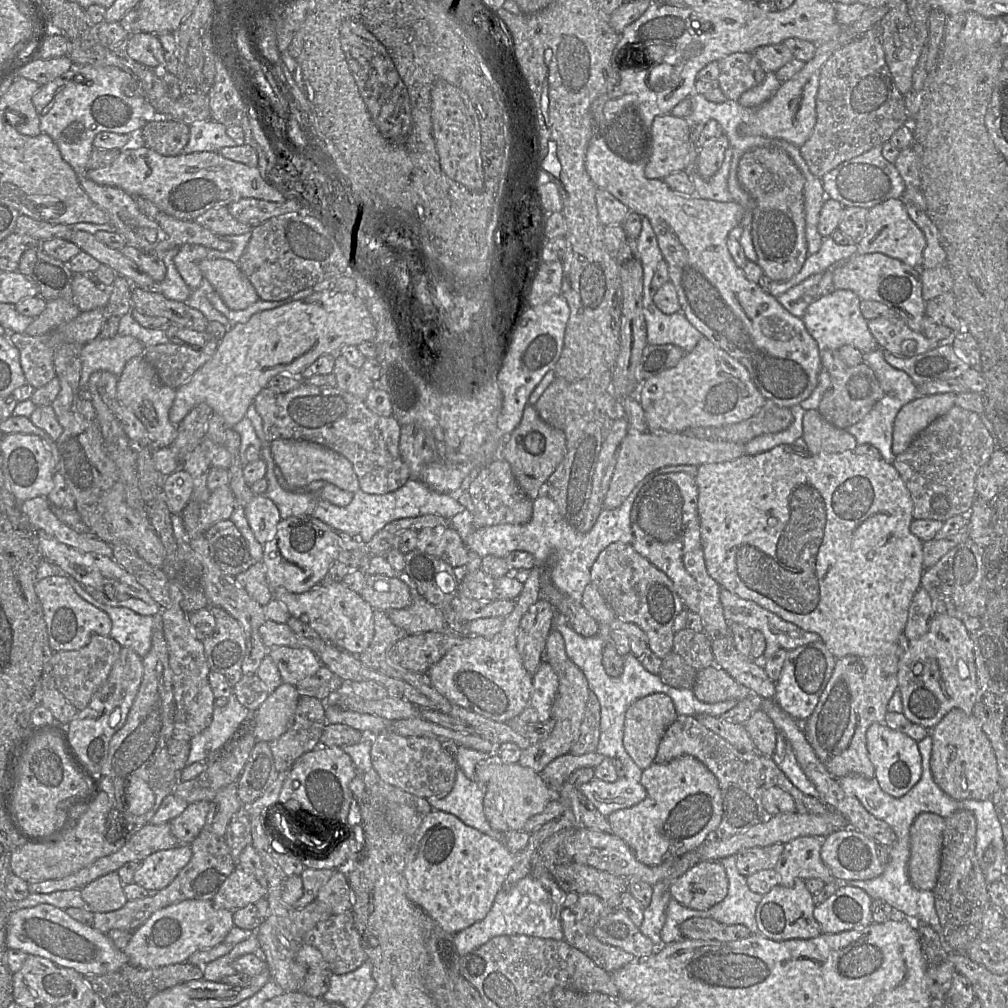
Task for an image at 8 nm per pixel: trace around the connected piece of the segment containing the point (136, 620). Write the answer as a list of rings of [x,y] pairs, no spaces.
[[[67,574],[64,576],[67,577],[70,585],[72,585],[75,592],[83,600],[108,614],[112,622],[112,628],[109,637],[113,638],[116,642],[118,642],[121,647],[127,647],[132,649],[142,658],[149,652],[151,648],[153,629],[155,627],[160,627],[159,616],[144,616],[141,614],[137,614],[133,610],[126,607],[112,607],[105,605],[95,600],[90,594],[88,594],[83,586],[76,579]]]

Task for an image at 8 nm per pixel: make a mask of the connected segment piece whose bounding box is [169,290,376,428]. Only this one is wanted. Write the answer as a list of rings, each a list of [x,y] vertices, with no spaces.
[[[313,292],[303,299],[257,312],[246,323],[237,323],[227,328],[212,357],[187,382],[176,389],[169,411],[169,421],[178,425],[191,409],[200,403],[206,403],[213,413],[224,419],[227,427],[233,428],[246,417],[248,407],[254,402],[257,394],[267,387],[273,376],[300,376],[320,356],[338,354],[343,346],[358,346],[364,341],[373,341],[375,335],[376,328],[371,314],[355,292]]]

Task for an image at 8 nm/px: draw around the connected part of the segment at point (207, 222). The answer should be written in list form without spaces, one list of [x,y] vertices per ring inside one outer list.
[[[226,206],[212,208],[199,215],[194,221],[217,236],[240,235],[251,231],[250,225],[239,222]]]

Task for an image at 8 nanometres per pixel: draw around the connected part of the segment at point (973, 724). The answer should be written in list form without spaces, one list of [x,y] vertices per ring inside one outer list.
[[[953,709],[929,730],[929,735],[932,738],[930,768],[936,784],[956,800],[991,798],[998,785],[998,766],[994,750],[980,721],[972,714]]]

